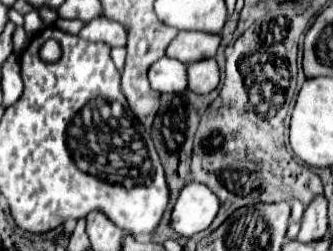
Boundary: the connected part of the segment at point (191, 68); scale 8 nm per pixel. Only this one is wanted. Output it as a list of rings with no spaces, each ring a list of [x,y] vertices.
[[[203,59],[187,65],[187,81],[193,93],[211,93],[219,85],[219,67],[215,59]]]

